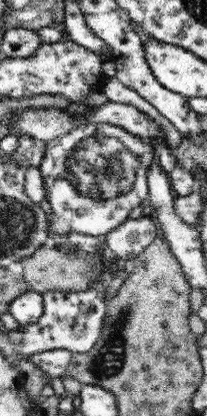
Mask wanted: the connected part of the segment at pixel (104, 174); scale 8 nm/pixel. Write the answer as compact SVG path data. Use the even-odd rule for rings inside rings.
M101 122L79 124L71 132L56 137L47 143L41 166L38 168L43 177L47 202L51 204L50 236L67 236L69 232L88 234L89 236L106 235L117 226L129 220L129 215L145 198L149 196L149 166L155 160L155 144L146 144L140 137L127 132L124 128Z

